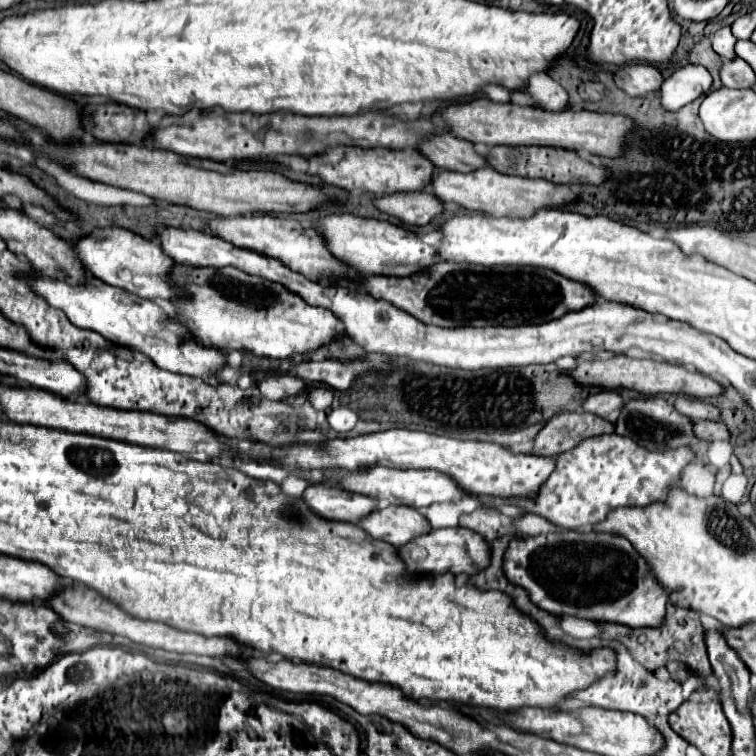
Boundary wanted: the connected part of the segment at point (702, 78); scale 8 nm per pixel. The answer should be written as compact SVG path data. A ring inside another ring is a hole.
M687 64L675 70L661 86L661 104L667 110L679 110L695 98L709 92L713 78L701 64Z

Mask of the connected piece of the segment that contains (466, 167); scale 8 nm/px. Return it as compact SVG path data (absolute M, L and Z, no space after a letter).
M441 132L423 142L419 150L441 170L473 172L487 166L487 160L475 152L475 146L471 142L455 138L449 132Z

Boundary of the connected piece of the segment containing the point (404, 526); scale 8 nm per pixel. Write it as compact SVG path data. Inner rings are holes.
M387 506L375 510L359 522L373 538L381 538L393 546L405 546L417 536L423 536L431 530L429 520L415 508L397 508Z

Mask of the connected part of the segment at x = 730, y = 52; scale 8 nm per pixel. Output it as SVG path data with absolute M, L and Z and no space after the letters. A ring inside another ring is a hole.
M729 26L717 30L717 32L711 36L711 40L713 40L713 50L715 50L719 56L729 58L729 60L737 58L737 54L735 54L735 42L737 42L737 38L731 34L731 28L729 28Z

